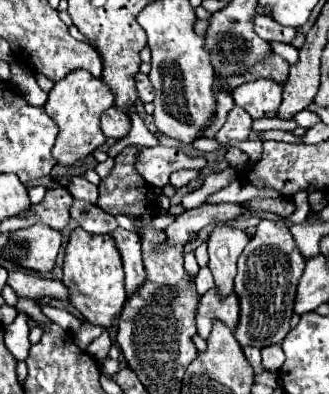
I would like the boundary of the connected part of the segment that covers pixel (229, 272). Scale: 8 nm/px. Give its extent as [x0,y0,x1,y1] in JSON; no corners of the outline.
[208,226,250,300]

